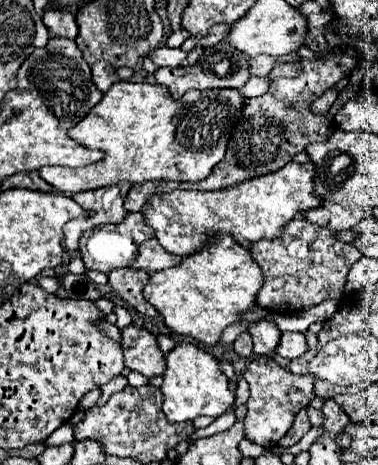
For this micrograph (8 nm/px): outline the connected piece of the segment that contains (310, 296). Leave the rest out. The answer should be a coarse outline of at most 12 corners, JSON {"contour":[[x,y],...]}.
{"contour":[[304,217],[248,251],[256,303],[298,313],[340,301],[362,257]]}

